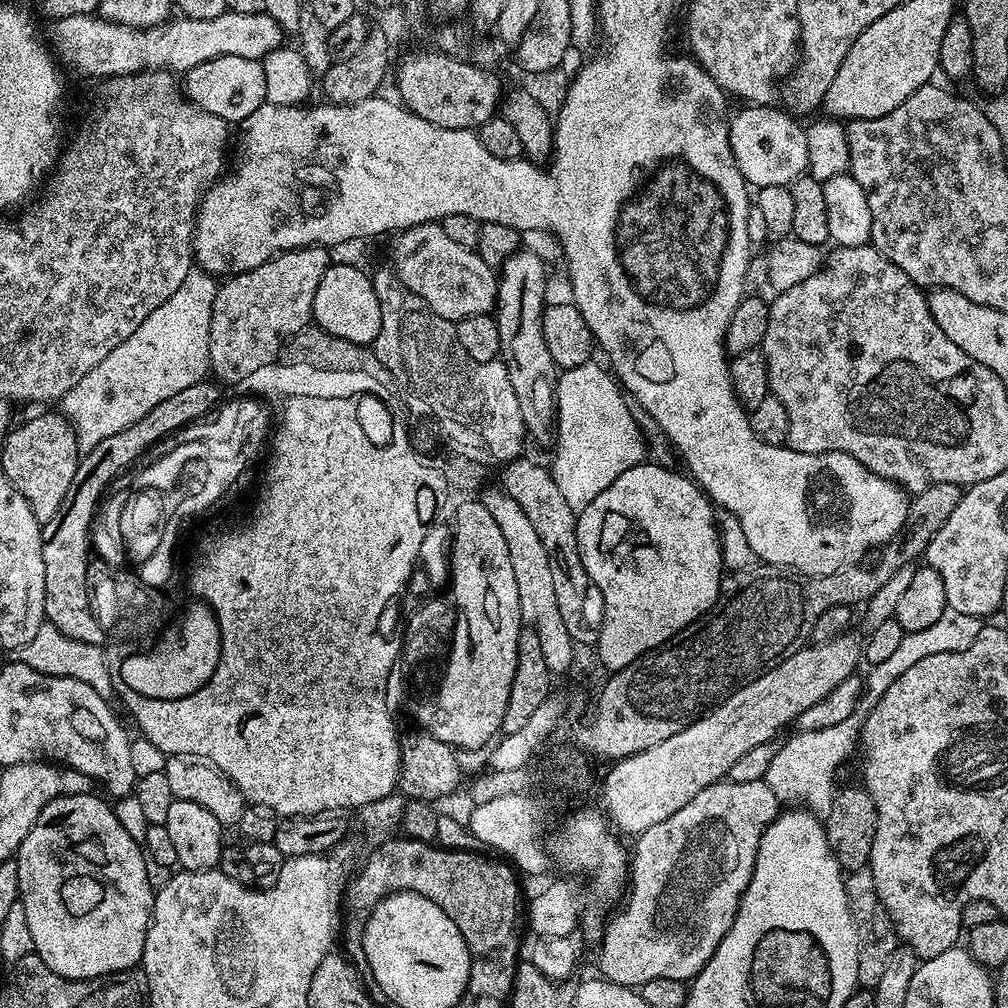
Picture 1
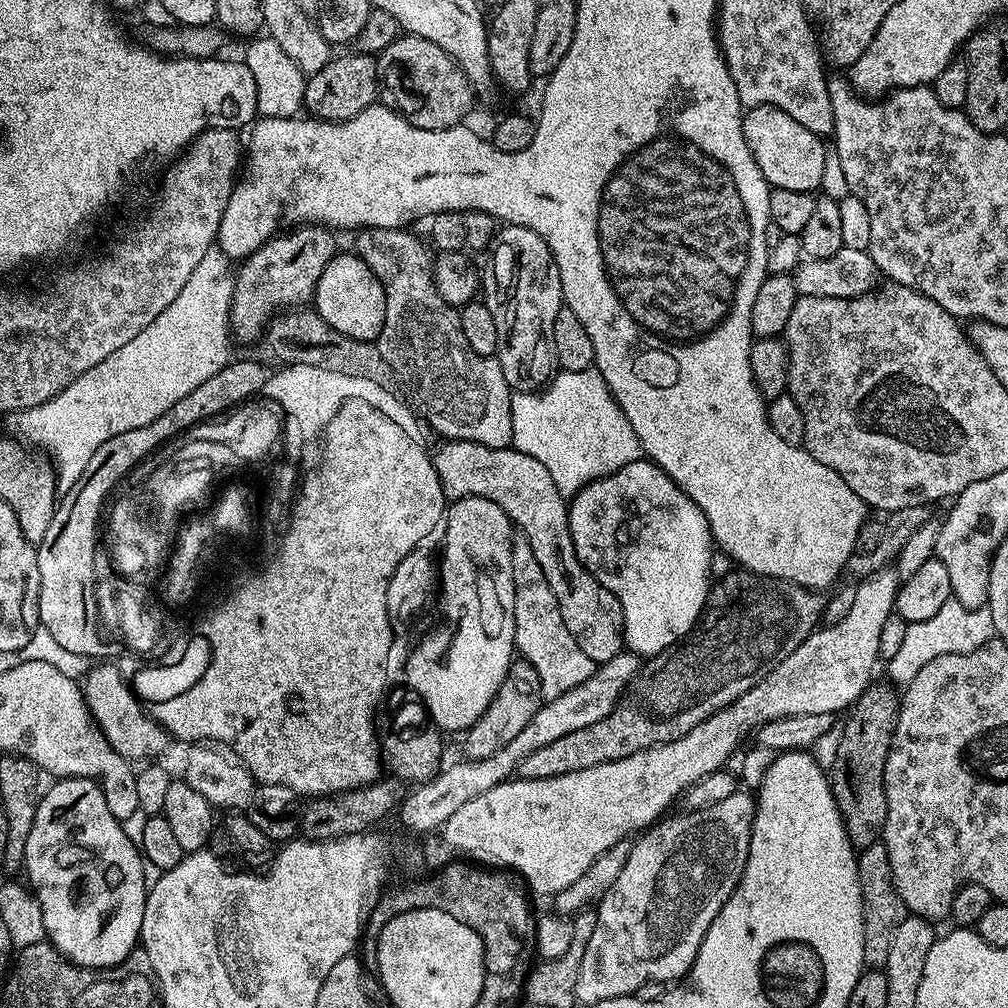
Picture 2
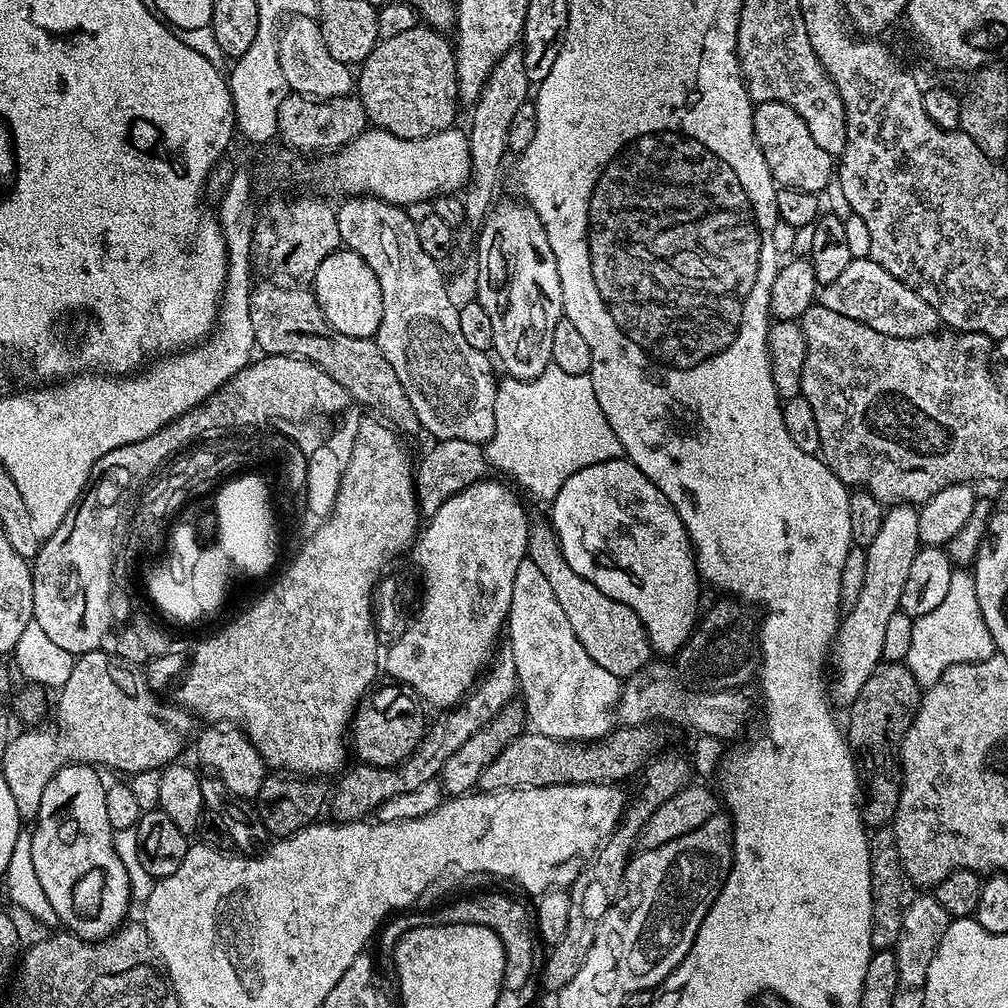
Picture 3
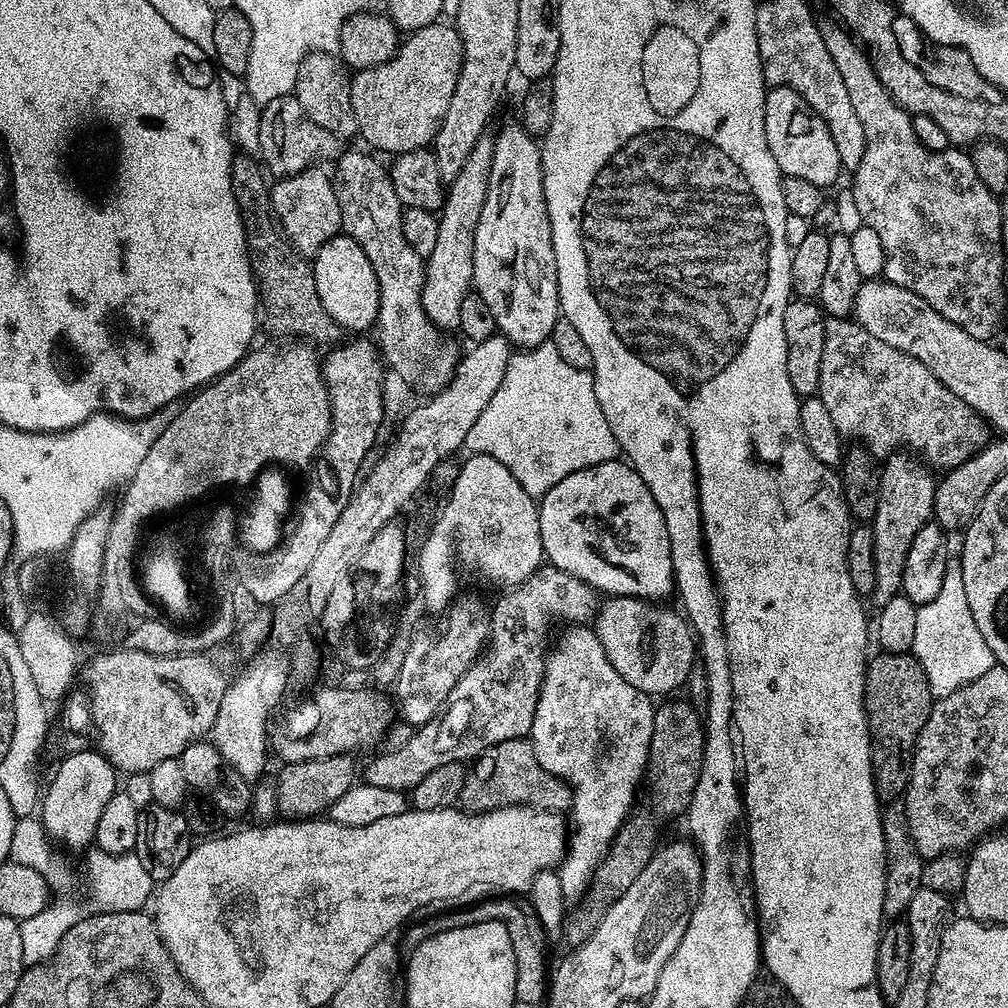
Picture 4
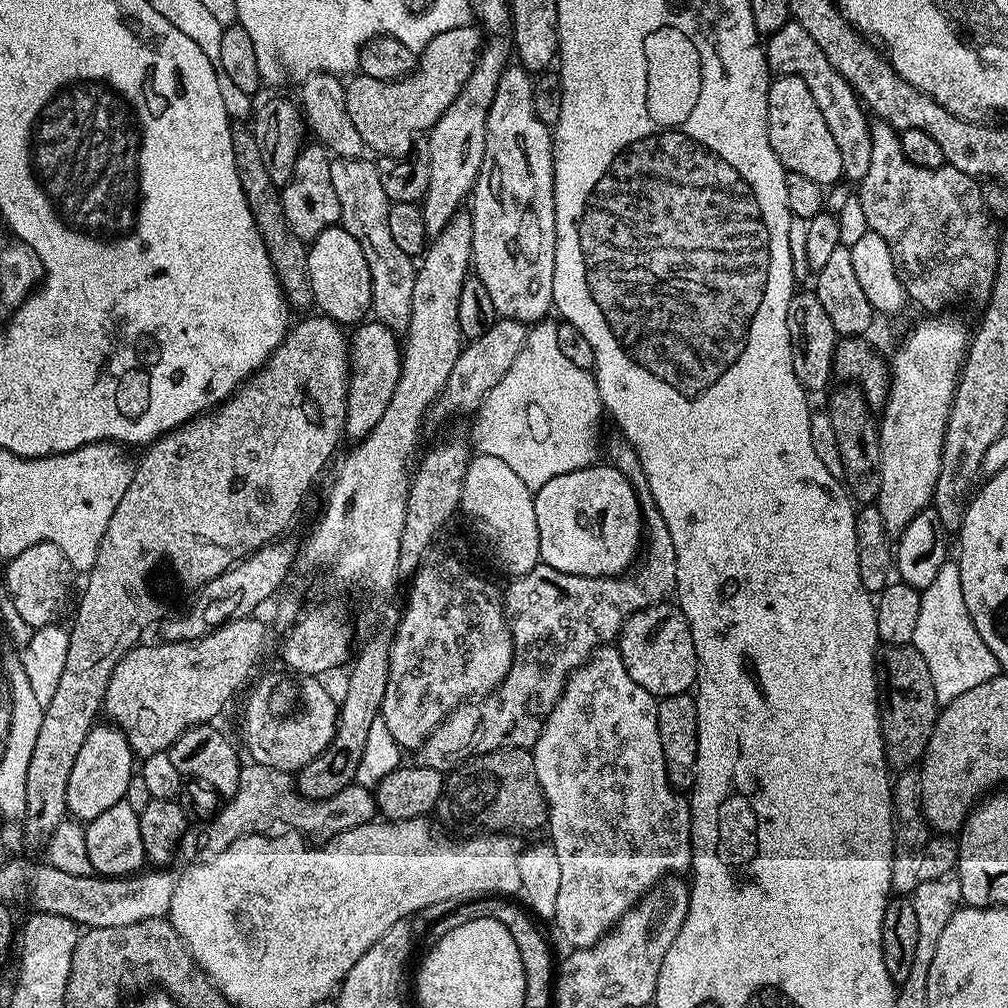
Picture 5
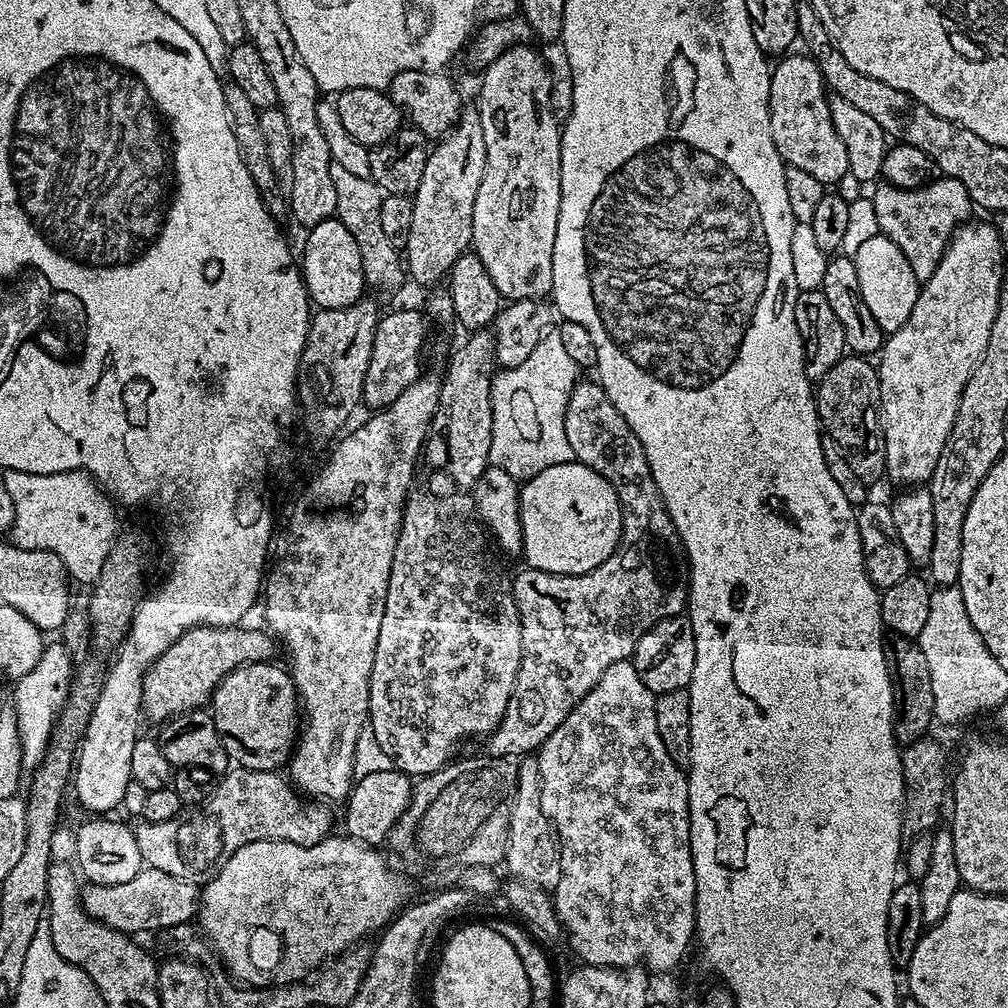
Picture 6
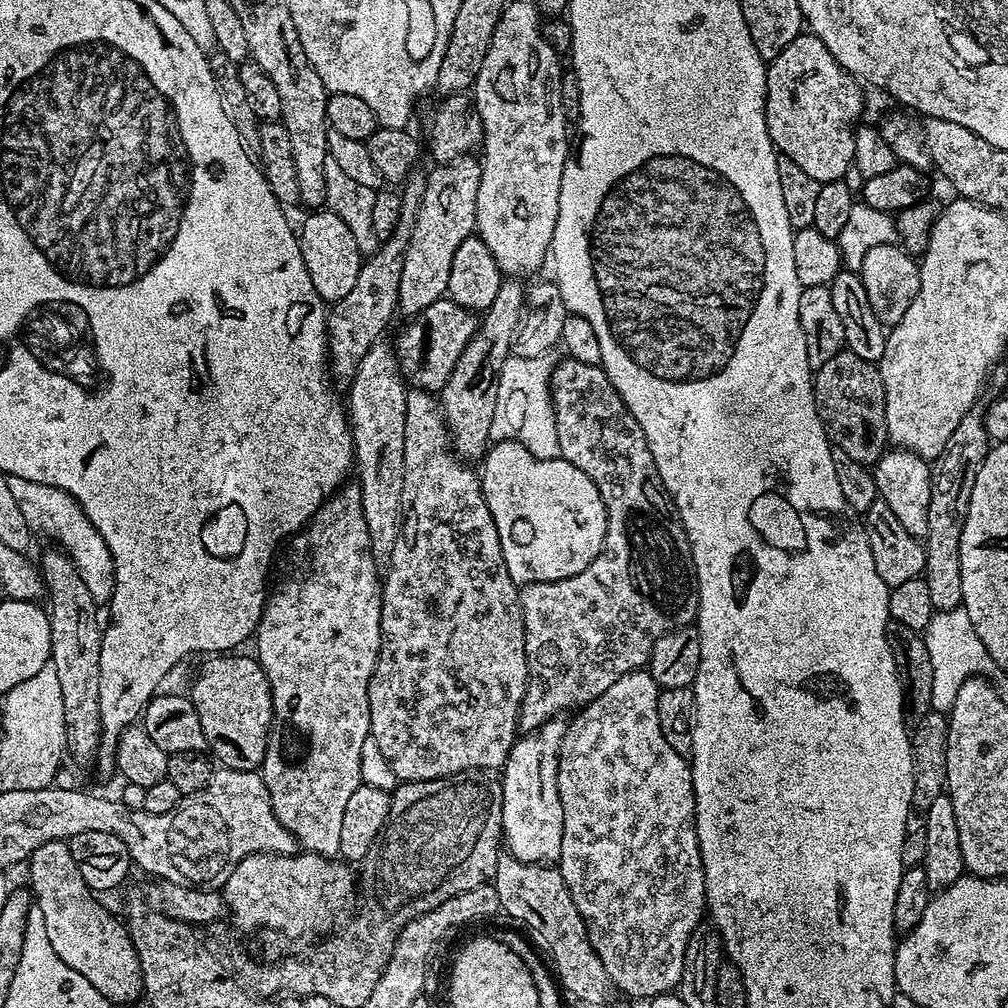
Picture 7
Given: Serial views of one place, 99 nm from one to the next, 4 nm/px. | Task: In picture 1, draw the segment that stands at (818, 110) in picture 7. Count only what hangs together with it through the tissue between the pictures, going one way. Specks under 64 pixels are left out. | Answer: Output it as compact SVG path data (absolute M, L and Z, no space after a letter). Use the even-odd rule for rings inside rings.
M744 106L728 125L730 150L738 170L753 189L791 185L808 170L806 128L797 117L780 106Z

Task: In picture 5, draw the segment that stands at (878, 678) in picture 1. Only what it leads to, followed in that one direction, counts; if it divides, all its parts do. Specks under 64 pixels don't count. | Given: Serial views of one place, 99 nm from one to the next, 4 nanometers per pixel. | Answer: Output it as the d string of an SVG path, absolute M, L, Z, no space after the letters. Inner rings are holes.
M955 559L944 560L934 582L921 591L918 627L914 629L912 643L922 658L926 658L926 666L930 666L934 694L941 705L949 704L958 698L958 694L966 694L966 690L974 690L974 686L982 686L982 682L1001 671L1000 663L994 658L990 646L982 642L982 634L978 634L966 610L966 598L962 598L962 574Z

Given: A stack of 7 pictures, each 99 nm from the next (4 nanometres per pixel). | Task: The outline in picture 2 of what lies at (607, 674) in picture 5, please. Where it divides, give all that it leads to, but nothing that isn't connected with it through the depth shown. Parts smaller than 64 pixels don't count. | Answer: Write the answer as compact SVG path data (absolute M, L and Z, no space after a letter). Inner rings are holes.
M519 534L512 538L510 570L514 574L515 651L538 670L543 699L553 700L586 682L593 674L594 665L586 654L582 654L578 642L570 638L570 630L566 630L566 622L562 622L562 610L558 610L558 598L554 598L550 582L546 582L546 574L542 574L542 566L538 566L526 538Z

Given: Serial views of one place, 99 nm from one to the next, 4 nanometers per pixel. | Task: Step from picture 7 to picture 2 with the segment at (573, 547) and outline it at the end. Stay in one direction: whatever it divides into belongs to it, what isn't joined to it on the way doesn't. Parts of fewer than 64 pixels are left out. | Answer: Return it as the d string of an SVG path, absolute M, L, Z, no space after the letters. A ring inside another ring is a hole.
M641 458L630 462L630 466L622 466L622 470L618 470L614 474L590 482L582 491L571 497L568 505L568 525L570 526L570 534L574 538L574 550L578 554L578 558L586 566L589 574L598 581L601 588L609 592L620 603L622 618L624 619L622 635L624 648L627 651L637 652L640 658L657 656L659 652L666 650L669 646L675 644L676 641L682 639L696 625L696 620L708 602L708 589L710 581L713 579L712 557L714 555L714 541L712 539L712 531L695 502L658 465L652 463L647 458Z

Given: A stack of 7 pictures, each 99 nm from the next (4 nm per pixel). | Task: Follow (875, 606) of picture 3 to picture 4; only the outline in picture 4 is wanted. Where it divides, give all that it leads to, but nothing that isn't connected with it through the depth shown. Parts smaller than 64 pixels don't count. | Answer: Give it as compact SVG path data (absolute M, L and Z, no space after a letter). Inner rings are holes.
M893 454L883 461L880 472L880 501L876 517L870 521L874 538L874 600L877 605L885 604L891 596L901 591L902 570L906 554L910 554L910 542L914 542L914 534L918 534L918 530L922 530L922 526L929 523L932 499L936 496L937 481L934 476L932 480L933 473L923 463L915 464L911 455L900 455L904 454Z

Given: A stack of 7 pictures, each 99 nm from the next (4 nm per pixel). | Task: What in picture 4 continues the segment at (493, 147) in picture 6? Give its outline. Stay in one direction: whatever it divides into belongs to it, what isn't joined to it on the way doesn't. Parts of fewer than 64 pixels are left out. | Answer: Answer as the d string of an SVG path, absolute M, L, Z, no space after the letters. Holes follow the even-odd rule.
M519 122L508 124L500 133L495 133L486 202L482 206L482 218L478 218L478 230L474 234L474 290L485 300L486 306L490 306L499 335L505 336L509 345L520 350L549 343L554 326L562 316L540 149L537 137L529 134Z

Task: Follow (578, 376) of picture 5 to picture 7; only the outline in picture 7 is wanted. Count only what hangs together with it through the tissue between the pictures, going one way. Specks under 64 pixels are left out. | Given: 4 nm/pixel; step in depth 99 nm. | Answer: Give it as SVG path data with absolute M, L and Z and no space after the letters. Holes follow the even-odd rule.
M509 355L502 366L498 380L498 402L494 406L492 440L515 440L531 456L539 460L555 460L560 456L558 426L552 405L550 381L554 376L554 364L548 356L522 358Z

